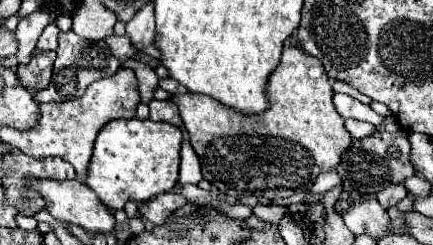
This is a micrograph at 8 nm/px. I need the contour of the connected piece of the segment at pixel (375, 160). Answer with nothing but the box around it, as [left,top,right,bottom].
[335,129,415,195]

